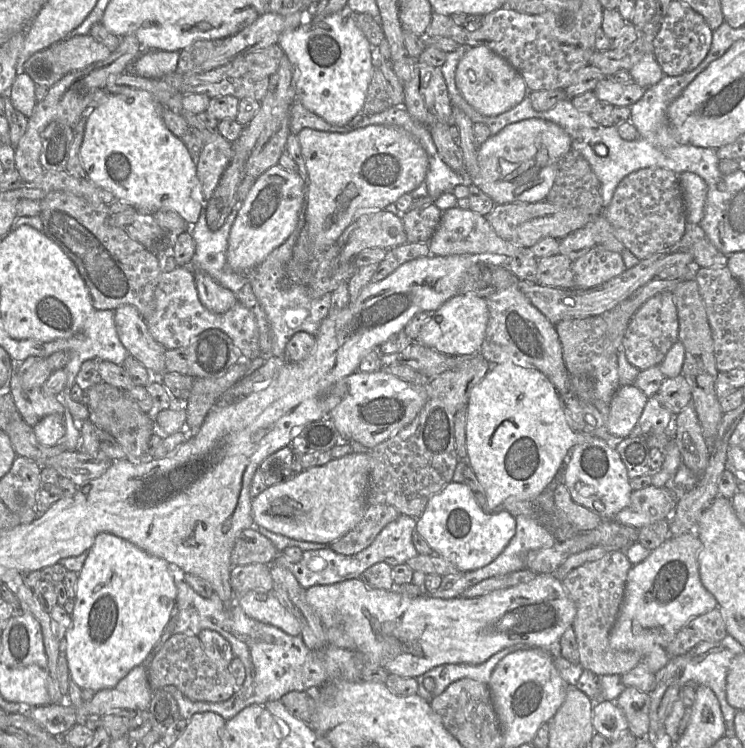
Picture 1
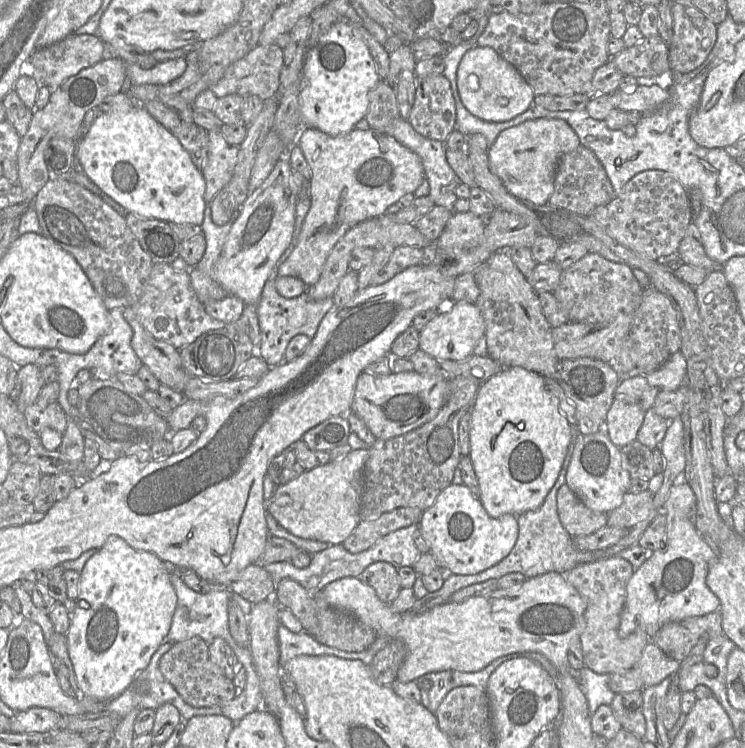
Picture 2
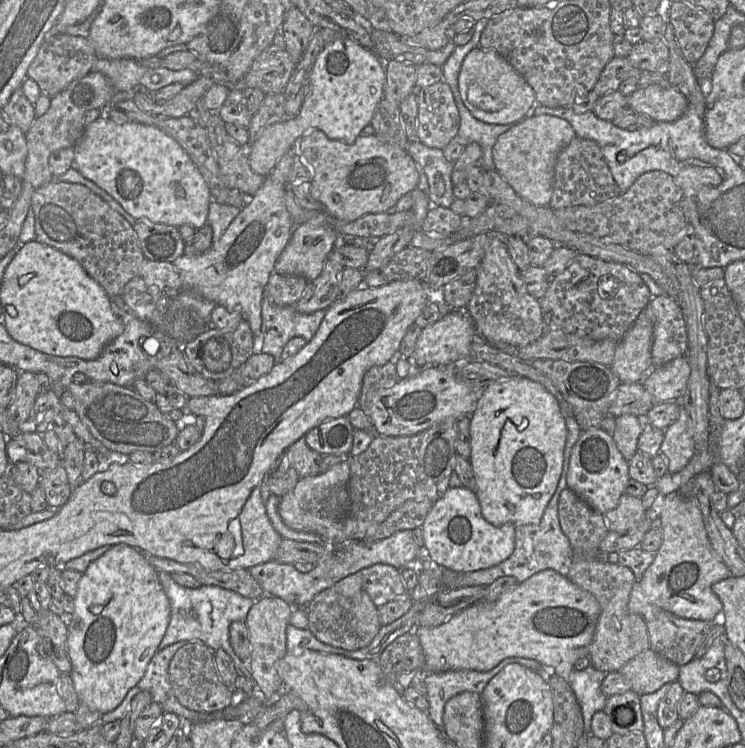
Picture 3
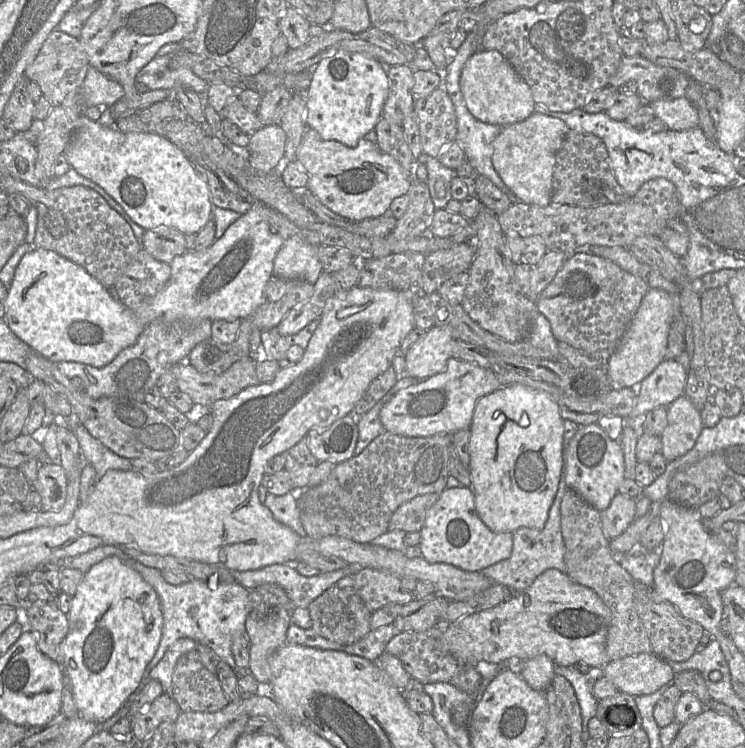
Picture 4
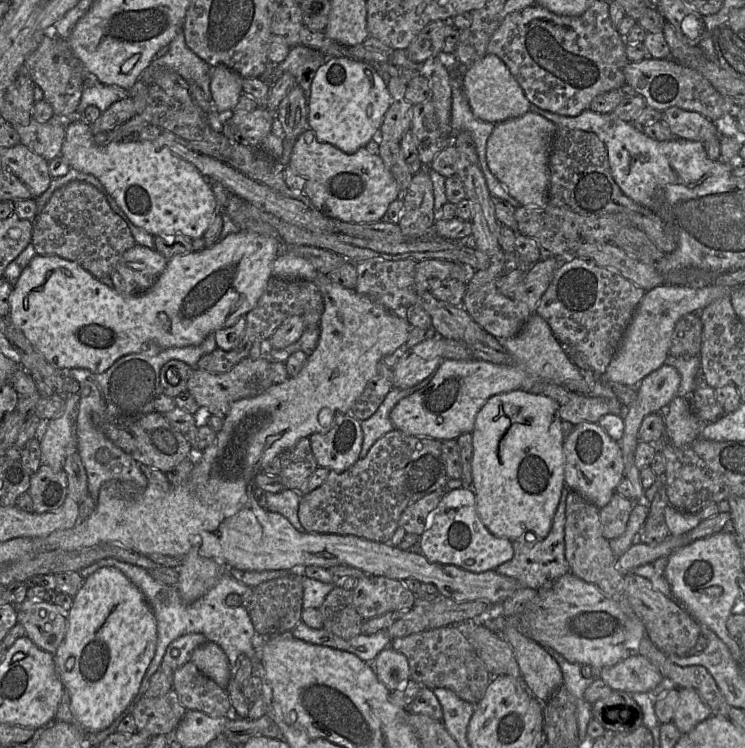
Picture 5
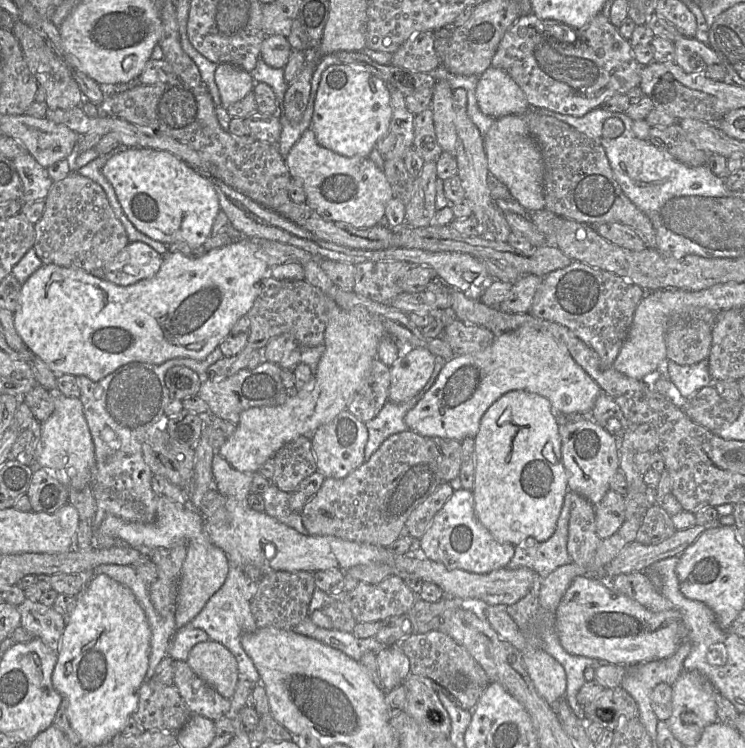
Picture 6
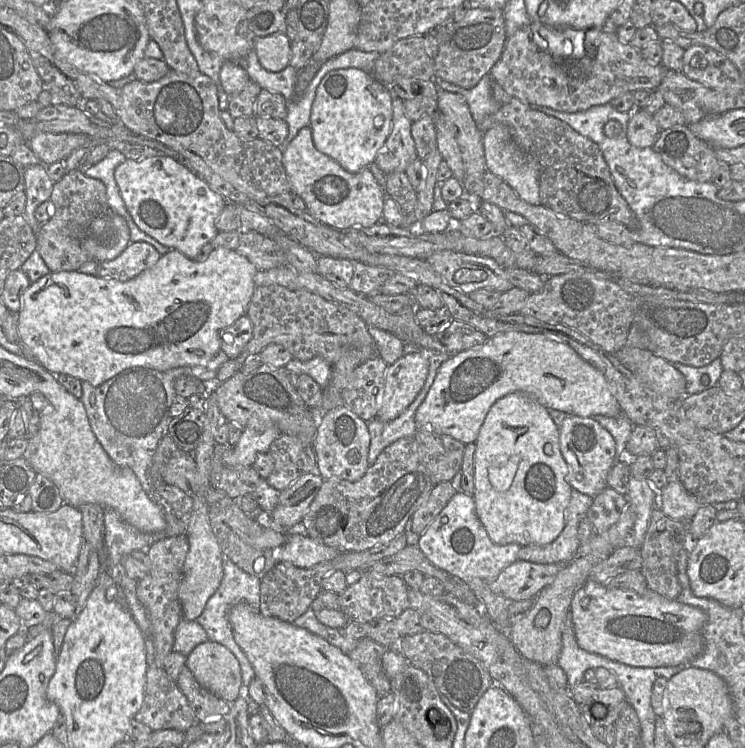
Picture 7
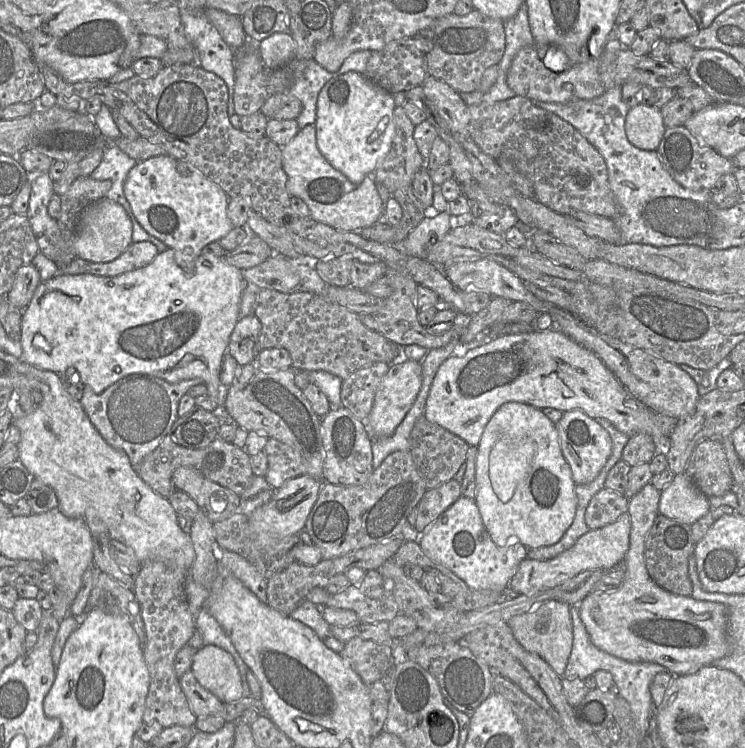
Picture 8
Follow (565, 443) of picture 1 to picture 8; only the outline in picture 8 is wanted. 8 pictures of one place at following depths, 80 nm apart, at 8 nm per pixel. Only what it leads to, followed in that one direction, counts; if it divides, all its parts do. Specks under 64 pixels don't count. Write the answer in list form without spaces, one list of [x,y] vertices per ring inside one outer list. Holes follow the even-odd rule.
[[[507,402],[497,409],[485,426],[477,447],[475,476],[476,494],[474,500],[476,506],[479,510],[483,525],[490,535],[490,538],[499,547],[506,546],[513,541],[521,543],[527,549],[553,545],[562,538],[566,530],[573,522],[577,506],[577,497],[575,493],[576,484],[572,478],[570,466],[561,452],[556,424],[552,423],[541,409],[520,402]]]

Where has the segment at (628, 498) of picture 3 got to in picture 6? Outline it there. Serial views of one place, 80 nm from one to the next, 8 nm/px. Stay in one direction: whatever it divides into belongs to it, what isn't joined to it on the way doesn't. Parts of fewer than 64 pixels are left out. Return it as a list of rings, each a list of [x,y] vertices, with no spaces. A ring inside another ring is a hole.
[[[609,489],[603,499],[594,506],[596,532],[601,539],[609,538],[625,521],[625,496]]]

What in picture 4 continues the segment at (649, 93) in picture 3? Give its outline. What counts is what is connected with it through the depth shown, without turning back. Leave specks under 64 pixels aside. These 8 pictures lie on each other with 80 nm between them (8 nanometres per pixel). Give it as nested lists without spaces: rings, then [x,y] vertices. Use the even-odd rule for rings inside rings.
[[[686,97],[657,100],[649,104],[655,117],[670,130],[684,131],[699,126],[698,112]]]

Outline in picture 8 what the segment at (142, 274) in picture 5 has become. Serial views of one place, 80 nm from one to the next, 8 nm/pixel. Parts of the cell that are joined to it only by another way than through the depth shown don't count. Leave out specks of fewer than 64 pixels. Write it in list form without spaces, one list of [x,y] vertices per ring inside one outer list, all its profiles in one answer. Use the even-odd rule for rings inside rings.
[[[149,241],[131,243],[116,259],[110,262],[90,262],[86,273],[97,276],[118,276],[149,264],[160,251]]]

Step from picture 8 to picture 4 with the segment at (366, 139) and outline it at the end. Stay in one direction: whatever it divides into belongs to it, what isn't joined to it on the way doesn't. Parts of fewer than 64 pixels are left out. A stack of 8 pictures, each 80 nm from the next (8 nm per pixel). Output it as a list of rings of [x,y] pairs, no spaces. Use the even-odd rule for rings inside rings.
[[[339,51],[322,59],[314,68],[314,73],[306,94],[306,120],[308,128],[316,130],[324,140],[338,141],[350,148],[375,129],[382,116],[383,106],[389,93],[387,72],[376,59],[355,52]]]

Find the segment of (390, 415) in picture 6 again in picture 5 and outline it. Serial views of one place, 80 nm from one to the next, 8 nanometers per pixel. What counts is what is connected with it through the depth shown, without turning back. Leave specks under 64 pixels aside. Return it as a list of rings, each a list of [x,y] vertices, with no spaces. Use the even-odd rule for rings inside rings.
[[[432,376],[427,377],[417,385],[400,389],[393,387],[386,395],[385,399],[378,407],[376,412],[366,420],[361,421],[361,428],[363,432],[363,443],[360,452],[360,458],[364,458],[371,446],[386,433],[395,430],[395,427],[390,419],[390,414],[395,405],[403,398],[413,394],[417,390],[425,387],[431,380]]]

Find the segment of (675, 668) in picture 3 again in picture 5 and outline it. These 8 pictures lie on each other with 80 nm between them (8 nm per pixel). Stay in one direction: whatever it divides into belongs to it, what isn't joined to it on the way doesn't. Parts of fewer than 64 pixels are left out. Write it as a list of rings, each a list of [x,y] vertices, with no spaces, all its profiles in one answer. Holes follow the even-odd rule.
[[[631,655],[615,665],[603,667],[597,678],[601,678],[613,691],[633,694],[653,690],[664,677],[646,657]]]

